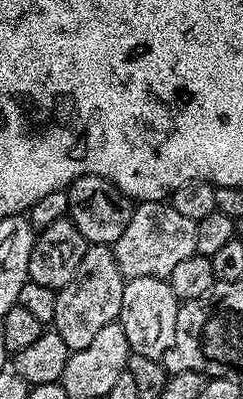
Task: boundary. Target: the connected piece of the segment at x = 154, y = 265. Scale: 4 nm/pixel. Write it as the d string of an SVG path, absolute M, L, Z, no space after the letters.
M165 201L139 202L134 207L132 220L128 220L128 228L124 228L112 249L123 278L152 276L169 279L172 268L196 252L196 222L188 220L188 216L180 216L180 212Z

